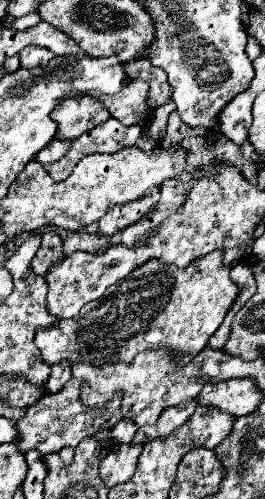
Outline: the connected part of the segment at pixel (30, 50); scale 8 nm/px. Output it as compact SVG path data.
M28 46L20 52L20 66L22 68L36 68L36 66L46 66L54 54L48 48L40 46Z

